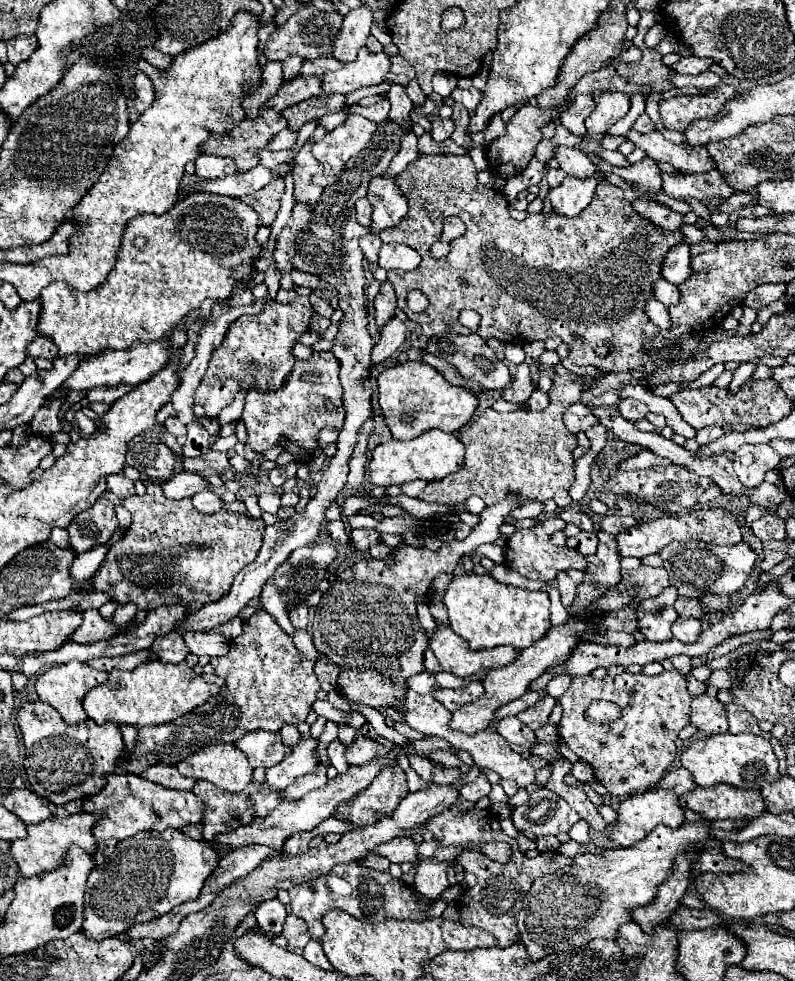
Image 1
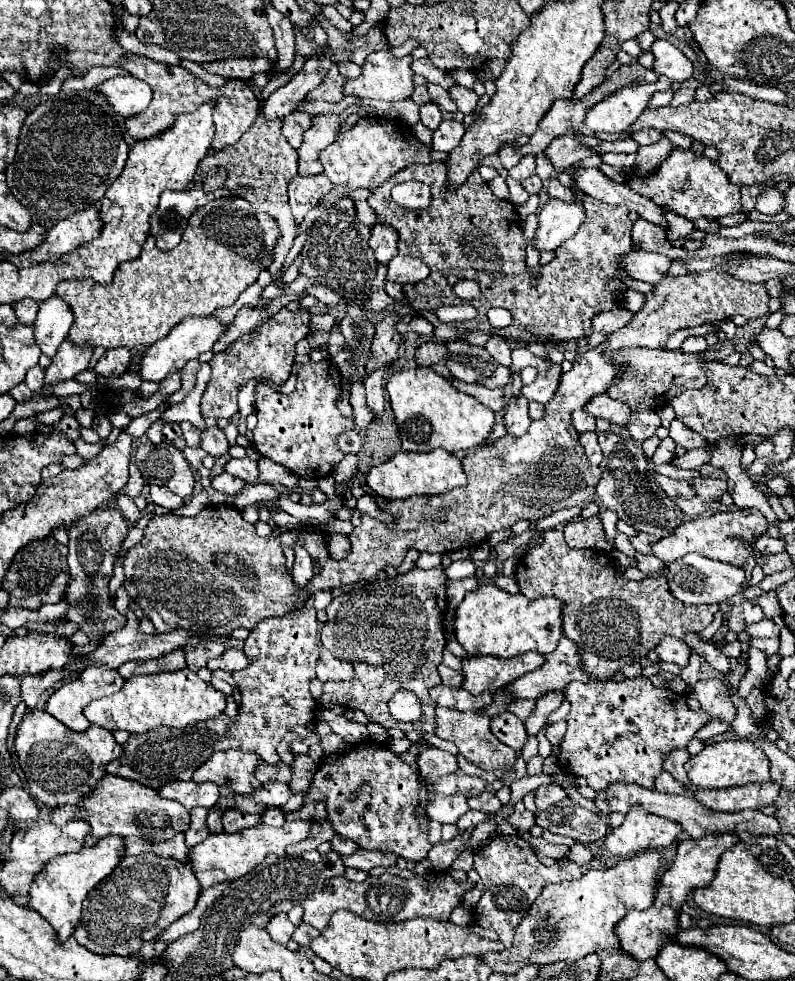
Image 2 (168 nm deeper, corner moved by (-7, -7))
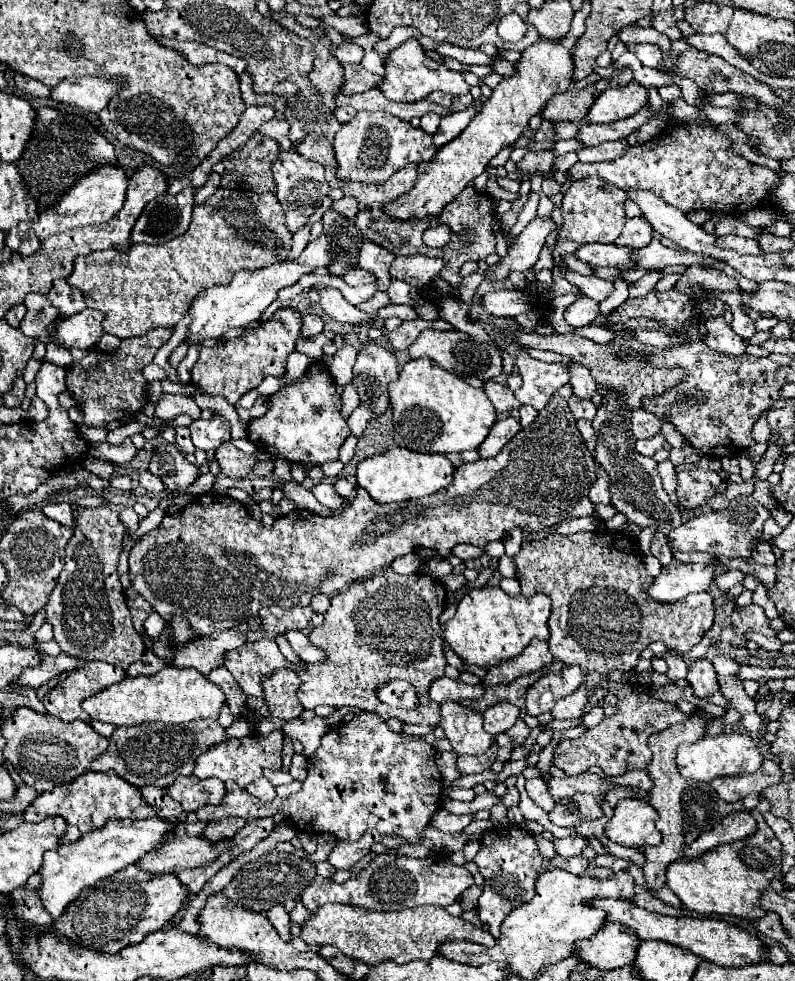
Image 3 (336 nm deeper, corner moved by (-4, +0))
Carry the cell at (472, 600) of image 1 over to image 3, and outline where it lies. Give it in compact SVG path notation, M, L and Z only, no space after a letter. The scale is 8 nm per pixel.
M483 586L477 590L471 590L463 596L463 600L457 604L455 616L445 626L445 640L451 644L451 648L457 652L459 658L463 658L467 664L475 664L481 668L495 666L501 660L509 660L521 654L521 650L533 640L549 640L549 628L547 620L551 614L551 600L545 594L535 594L531 598L527 596L509 596L499 586Z

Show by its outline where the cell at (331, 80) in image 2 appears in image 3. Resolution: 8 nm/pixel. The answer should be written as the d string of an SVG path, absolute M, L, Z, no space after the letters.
M341 64L343 68L343 86L341 92L345 96L351 96L355 92L365 92L381 82L381 76L367 72L363 66L353 66L353 64Z

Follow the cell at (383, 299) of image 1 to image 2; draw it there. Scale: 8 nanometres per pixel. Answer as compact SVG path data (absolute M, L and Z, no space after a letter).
M386 315L378 325L376 325L376 335L372 339L370 347L370 359L366 363L366 375L392 365L398 359L398 345L400 345L400 335L396 333L394 325L400 321L398 315Z

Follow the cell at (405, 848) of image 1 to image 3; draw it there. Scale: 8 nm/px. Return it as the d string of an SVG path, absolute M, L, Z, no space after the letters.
M377 830L365 832L361 836L361 840L357 840L357 842L341 842L339 840L337 846L335 846L335 850L329 854L327 860L335 868L339 868L339 870L349 870L349 868L353 868L359 862L361 856L365 856L365 854L371 852L371 846L375 842L381 842L381 840L383 840L383 836Z

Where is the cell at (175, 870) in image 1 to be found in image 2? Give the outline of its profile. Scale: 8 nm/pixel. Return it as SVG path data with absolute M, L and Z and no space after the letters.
M154 853L124 857L124 863L120 863L108 879L102 879L88 891L88 909L82 909L80 925L72 937L98 955L136 955L146 941L158 937L176 919L192 911L198 895L200 883L196 883L190 863L176 863L174 859L162 859Z

